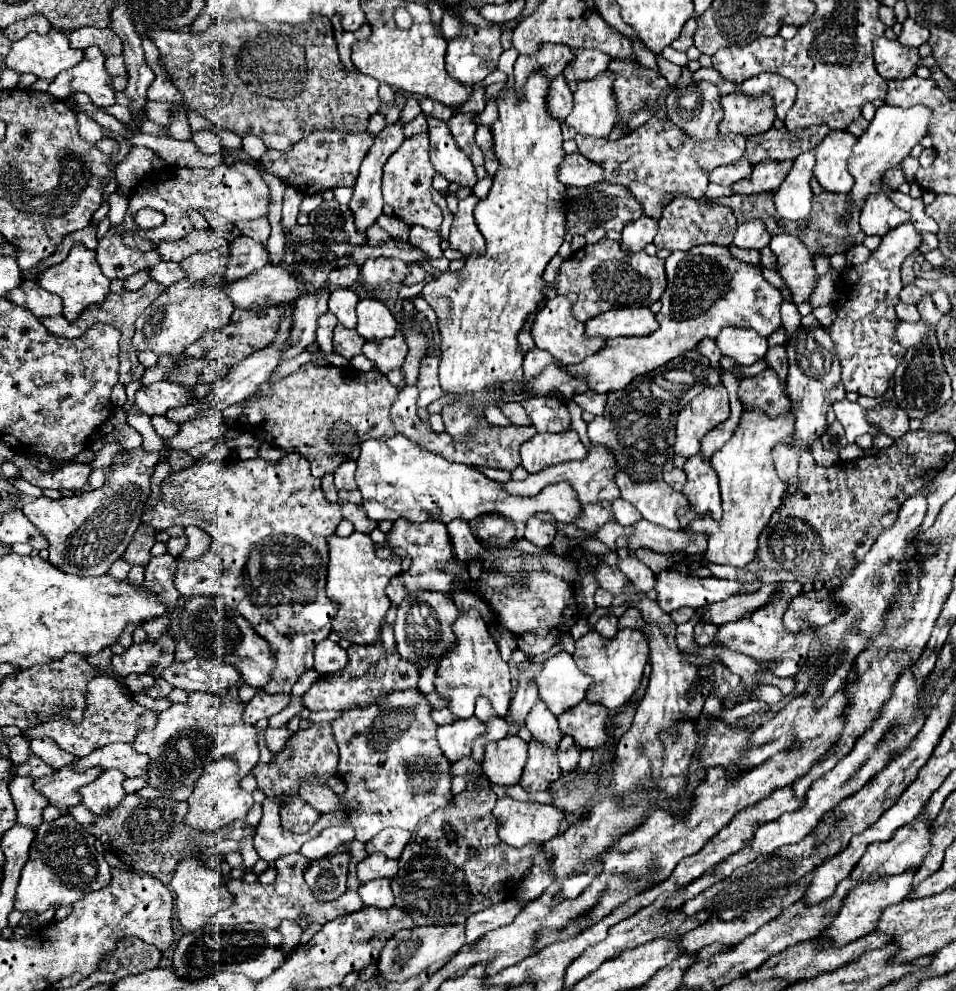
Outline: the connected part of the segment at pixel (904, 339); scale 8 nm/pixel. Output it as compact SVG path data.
M920 320L920 322L900 322L898 328L896 328L896 338L898 342L904 346L904 348L910 348L914 346L916 342L922 342L928 334L928 326Z

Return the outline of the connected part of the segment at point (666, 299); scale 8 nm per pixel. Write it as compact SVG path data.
M696 246L692 250L686 252L672 252L666 260L666 274L668 274L668 286L664 290L664 294L660 296L662 308L656 314L660 328L654 334L648 336L632 336L632 338L612 338L606 342L604 350L592 354L590 358L586 358L582 364L576 366L566 366L570 372L586 376L588 384L594 392L612 392L612 390L622 390L626 388L636 376L648 374L660 366L666 366L670 360L686 354L688 350L692 350L702 338L716 338L720 334L722 328L726 326L734 326L734 328L752 328L756 330L760 336L768 338L772 332L776 332L782 322L780 322L780 306L784 302L782 294L778 288L774 288L772 284L768 284L762 278L762 272L758 270L758 266L746 264L746 262L738 262L734 258L730 258L730 252L726 246Z

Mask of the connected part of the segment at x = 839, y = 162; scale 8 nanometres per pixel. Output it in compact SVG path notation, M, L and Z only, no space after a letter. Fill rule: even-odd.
M830 130L828 136L814 148L816 154L814 176L824 190L842 192L842 194L850 192L854 178L848 174L846 164L854 144L856 138L850 132Z

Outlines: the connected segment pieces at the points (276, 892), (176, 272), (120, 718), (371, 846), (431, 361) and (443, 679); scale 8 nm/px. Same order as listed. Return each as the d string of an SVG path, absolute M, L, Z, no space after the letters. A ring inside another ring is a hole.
M288 854L284 858L276 860L276 880L272 884L260 884L260 882L244 882L244 880L232 880L228 882L228 890L234 896L234 904L226 910L222 910L220 914L216 914L218 924L230 924L230 926L238 926L238 924L258 924L258 926L268 926L268 928L278 928L280 922L284 918L290 920L298 920L300 914L308 914L310 922L320 922L326 924L338 916L350 914L360 910L362 898L358 896L356 890L346 890L344 896L340 896L336 902L320 902L316 900L316 896L308 890L308 884L304 880L304 870L308 868L308 860L302 854Z
M158 262L156 266L150 268L150 278L160 282L162 286L170 286L172 282L178 282L184 278L184 270L180 270L178 262Z
M100 674L92 682L88 682L88 710L84 712L84 722L80 722L80 726L68 726L68 722L64 722L64 718L50 718L48 722L44 722L32 730L26 730L26 734L30 738L50 738L62 750L74 754L76 758L84 758L92 750L102 748L112 742L134 742L140 728L154 728L156 722L158 722L156 712L142 708L140 704L128 700L122 694L122 686L114 678Z
M382 830L380 834L376 834L376 838L366 842L366 852L374 854L374 852L382 852L388 858L400 858L404 846L410 842L410 834L404 830Z
M428 356L424 358L422 366L420 366L420 378L418 378L418 390L426 390L426 388L436 388L438 386L438 356Z
M458 610L458 618L452 624L452 632L456 636L456 644L446 650L438 664L436 674L436 690L450 700L450 710L458 718L470 718L474 714L474 702L478 696L488 696L492 708L498 716L508 714L510 698L512 698L512 684L510 684L510 668L500 658L498 646L488 632L488 626L480 614L480 610Z

